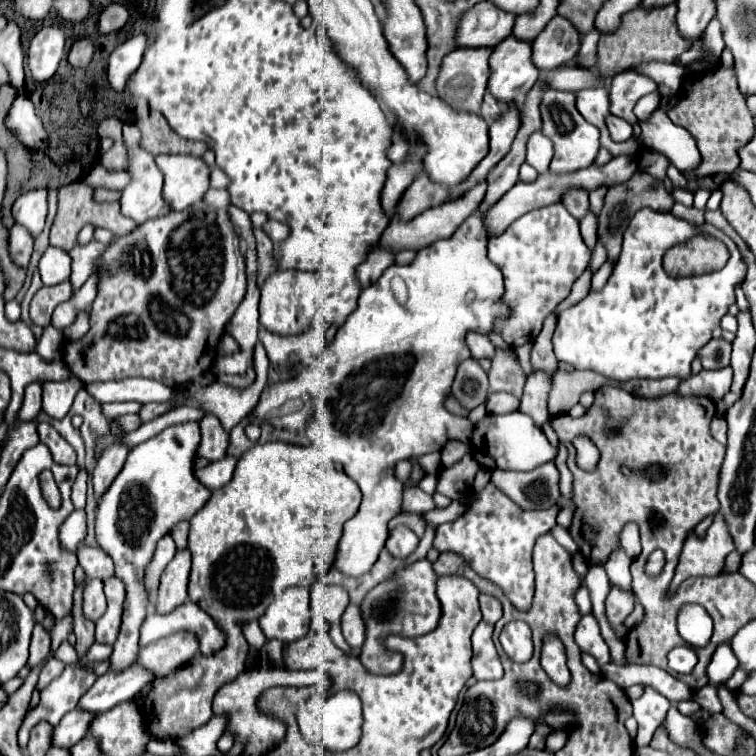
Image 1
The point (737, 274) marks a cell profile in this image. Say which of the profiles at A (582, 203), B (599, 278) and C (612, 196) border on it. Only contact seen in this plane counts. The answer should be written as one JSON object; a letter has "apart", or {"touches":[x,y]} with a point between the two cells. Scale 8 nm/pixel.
{"A":"apart","B":{"touches":[606,280]},"C":{"touches":[625,229]}}

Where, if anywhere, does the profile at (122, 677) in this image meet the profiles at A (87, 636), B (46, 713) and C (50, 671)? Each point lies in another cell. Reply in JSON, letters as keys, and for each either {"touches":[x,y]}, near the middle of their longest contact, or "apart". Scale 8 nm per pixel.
{"A":"apart","B":{"touches":[86,692]},"C":"apart"}

